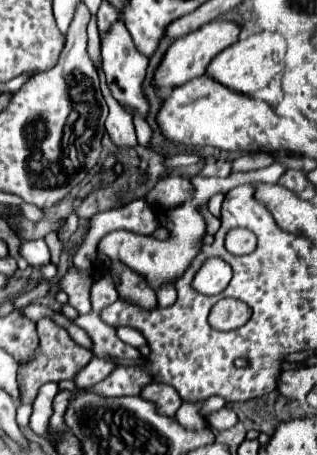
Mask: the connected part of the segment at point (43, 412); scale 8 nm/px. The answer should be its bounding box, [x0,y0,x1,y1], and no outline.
[29,382,59,438]

